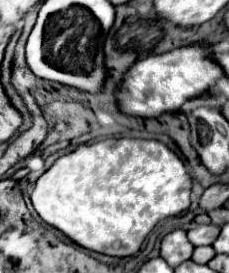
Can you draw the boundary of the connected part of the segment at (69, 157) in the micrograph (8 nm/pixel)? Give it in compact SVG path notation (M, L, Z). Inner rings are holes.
M109 137L95 143L79 145L75 151L59 157L35 183L31 201L39 217L63 231L75 243L85 249L113 255L129 257L135 255L157 225L165 217L179 215L191 205L191 177L183 161L161 141L155 139L129 139L129 137Z

